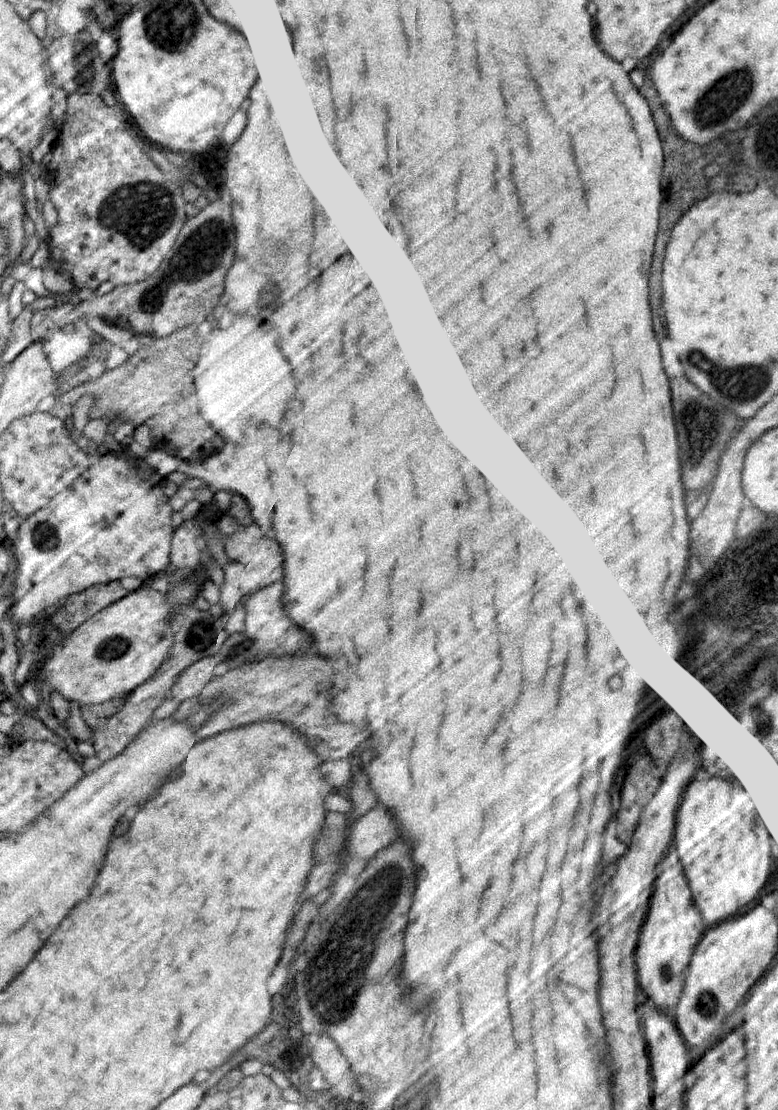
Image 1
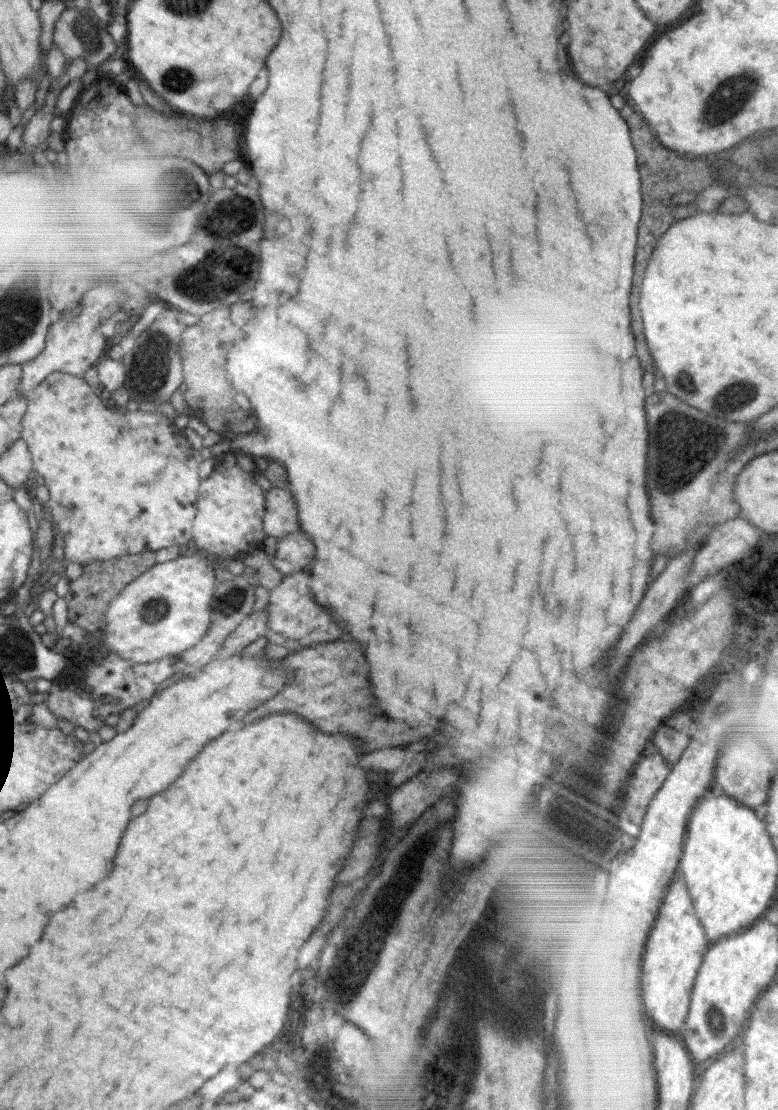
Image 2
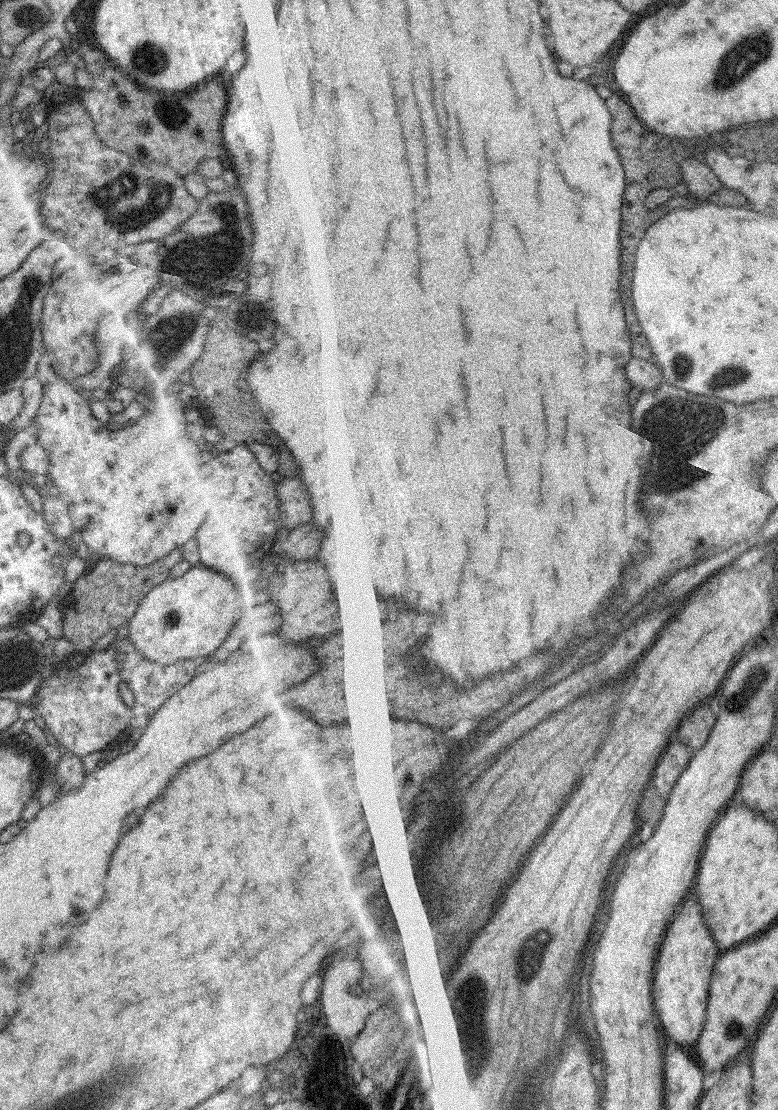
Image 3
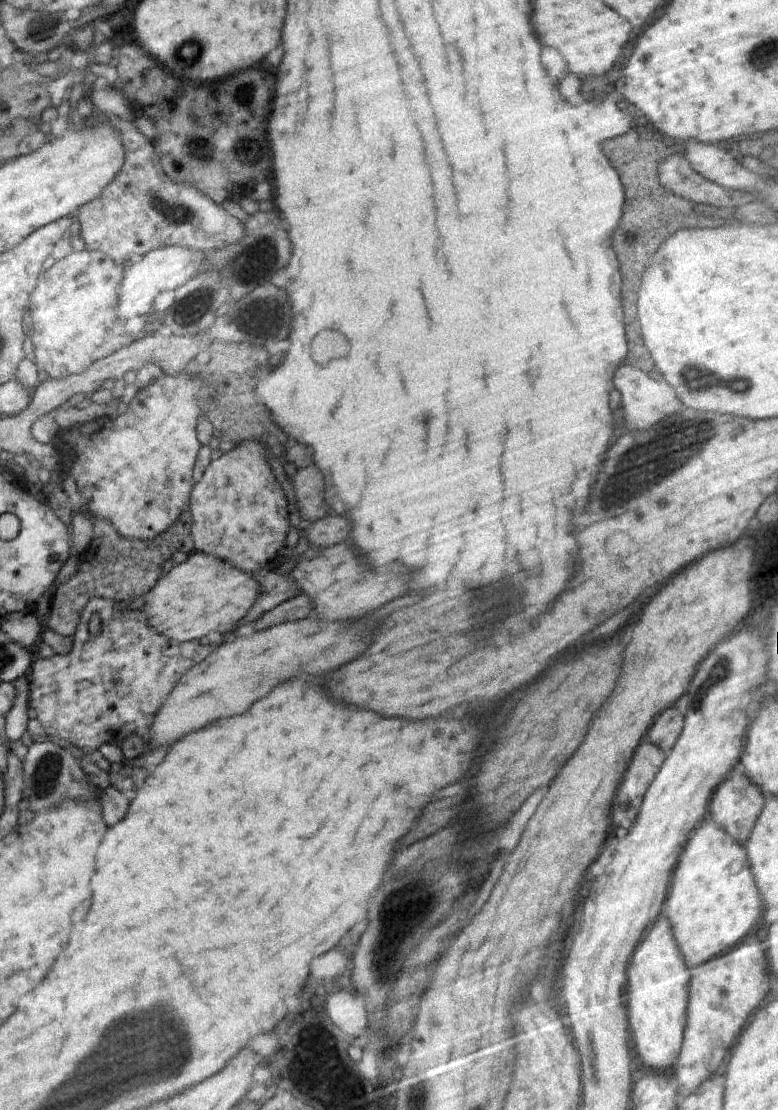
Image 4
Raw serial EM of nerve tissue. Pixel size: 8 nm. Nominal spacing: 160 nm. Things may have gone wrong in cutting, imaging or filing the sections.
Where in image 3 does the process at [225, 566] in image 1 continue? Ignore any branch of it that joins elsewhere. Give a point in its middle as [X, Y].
[305, 543]

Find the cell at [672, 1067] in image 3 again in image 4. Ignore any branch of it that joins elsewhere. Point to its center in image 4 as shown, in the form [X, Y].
[654, 1100]

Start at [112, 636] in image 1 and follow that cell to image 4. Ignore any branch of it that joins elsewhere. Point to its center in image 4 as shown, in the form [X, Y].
[206, 595]

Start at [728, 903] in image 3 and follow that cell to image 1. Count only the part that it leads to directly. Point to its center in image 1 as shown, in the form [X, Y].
[723, 835]

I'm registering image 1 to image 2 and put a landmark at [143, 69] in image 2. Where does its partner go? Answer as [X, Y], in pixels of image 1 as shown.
[123, 93]

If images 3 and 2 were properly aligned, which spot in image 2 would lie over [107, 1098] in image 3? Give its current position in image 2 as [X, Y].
[110, 1083]

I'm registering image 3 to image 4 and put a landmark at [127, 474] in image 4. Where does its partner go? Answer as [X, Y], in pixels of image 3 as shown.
[134, 487]

